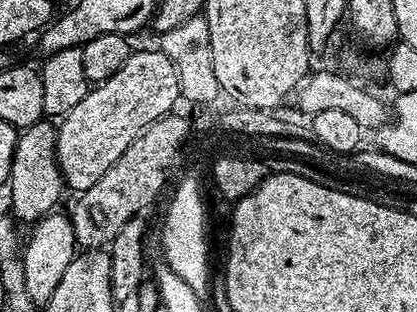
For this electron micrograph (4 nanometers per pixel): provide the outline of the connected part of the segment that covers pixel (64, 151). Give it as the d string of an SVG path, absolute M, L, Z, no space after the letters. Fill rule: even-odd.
M160 48L141 50L138 54L137 51L130 53L123 68L119 68L115 76L111 76L106 82L96 83L89 94L83 96L83 101L75 104L75 108L71 108L71 112L60 119L61 126L59 122L56 127L57 167L61 169L64 185L68 189L70 186L73 192L91 188L91 184L95 184L95 180L99 180L99 176L103 176L103 172L107 172L107 168L111 168L111 164L115 164L115 160L119 160L119 156L127 152L131 140L135 140L135 136L139 136L156 118L163 118L170 113L180 98L179 72Z

